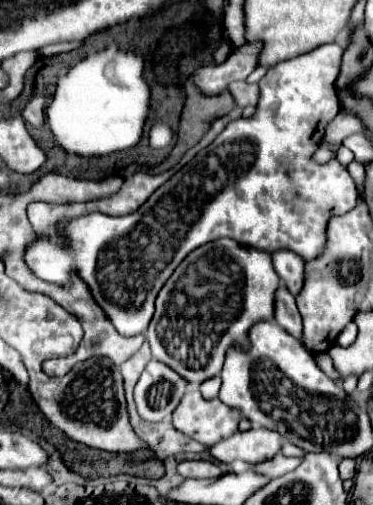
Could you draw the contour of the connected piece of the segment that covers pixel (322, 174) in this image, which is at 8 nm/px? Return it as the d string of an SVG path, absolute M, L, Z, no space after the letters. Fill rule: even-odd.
M327 43L309 53L281 61L285 65L277 63L269 67L267 75L259 81L261 97L253 117L231 121L207 149L197 153L193 163L179 169L147 199L147 203L141 205L139 211L123 217L91 213L71 221L61 221L49 237L59 235L65 239L65 245L57 245L49 237L39 237L25 251L29 271L41 281L63 287L67 287L71 283L71 275L77 273L77 277L87 283L95 303L103 309L105 317L113 323L119 335L139 335L147 329L153 317L159 289L193 249L209 241L229 237L239 245L267 253L289 249L305 263L319 257L327 243L325 231L329 219L345 215L357 205L357 189L347 169L335 159L325 165L313 159L327 125L337 115L335 79L339 75L341 55L341 45Z

